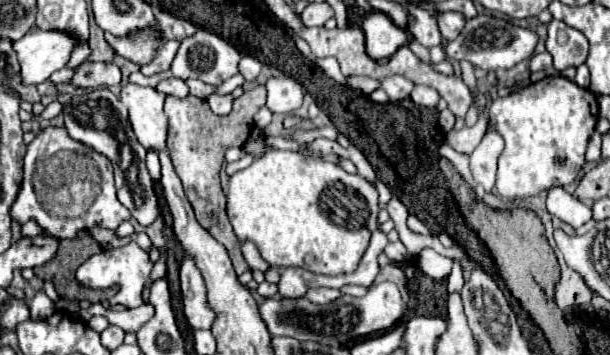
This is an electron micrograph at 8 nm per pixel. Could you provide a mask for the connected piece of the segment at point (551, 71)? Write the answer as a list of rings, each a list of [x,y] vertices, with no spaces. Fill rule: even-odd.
[[[542,52],[542,54],[532,56],[532,60],[530,60],[530,70],[532,70],[532,72],[536,72],[536,70],[546,70],[548,76],[558,76],[558,70],[554,68],[552,56],[550,56],[548,52]]]

